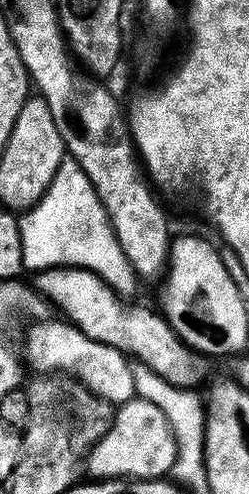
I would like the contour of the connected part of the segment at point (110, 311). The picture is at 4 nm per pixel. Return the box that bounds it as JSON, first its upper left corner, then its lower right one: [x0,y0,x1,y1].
[34,267,197,388]

